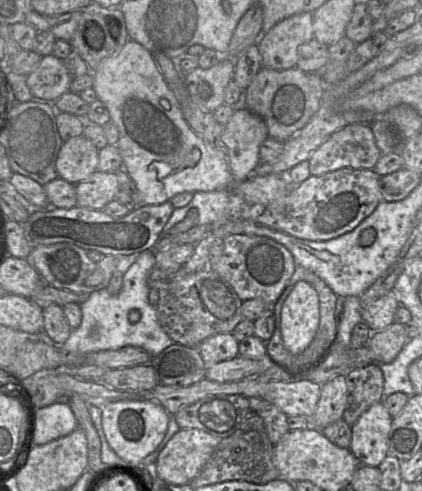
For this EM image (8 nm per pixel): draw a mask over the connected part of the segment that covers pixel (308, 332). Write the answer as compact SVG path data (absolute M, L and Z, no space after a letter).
M298 281L282 305L281 335L285 348L293 353L303 352L314 339L320 323L320 302L315 288L306 281Z

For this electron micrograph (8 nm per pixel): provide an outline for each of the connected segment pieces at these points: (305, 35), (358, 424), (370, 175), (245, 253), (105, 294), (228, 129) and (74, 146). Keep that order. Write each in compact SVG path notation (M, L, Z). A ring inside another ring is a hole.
M302 12L294 14L280 22L267 32L258 45L262 56L262 66L274 70L286 70L297 67L299 49L314 38L313 13Z
M380 401L363 412L351 426L349 449L360 465L379 466L389 455L392 420L384 401Z
M352 168L311 175L262 208L255 221L300 239L325 241L336 238L355 229L377 208L382 201L380 177L373 169Z
M231 234L223 239L223 253L215 263L209 263L235 290L242 301L260 298L269 306L275 304L287 281L293 275L296 263L290 251L282 244L264 236Z
M153 249L144 250L128 262L123 284L117 295L111 295L106 288L88 294L79 304L82 312L81 324L71 331L62 347L72 354L89 354L132 346L144 349L153 357L172 345L174 341L162 329L157 310L148 300L150 288L147 278L154 266L155 251ZM132 309L137 309L141 313L141 317L136 323L131 323L128 319Z
M247 108L236 110L225 125L222 140L227 147L229 169L236 182L257 171L260 148L269 137L264 120Z
M85 136L65 141L56 160L60 178L78 184L98 170L99 149Z

